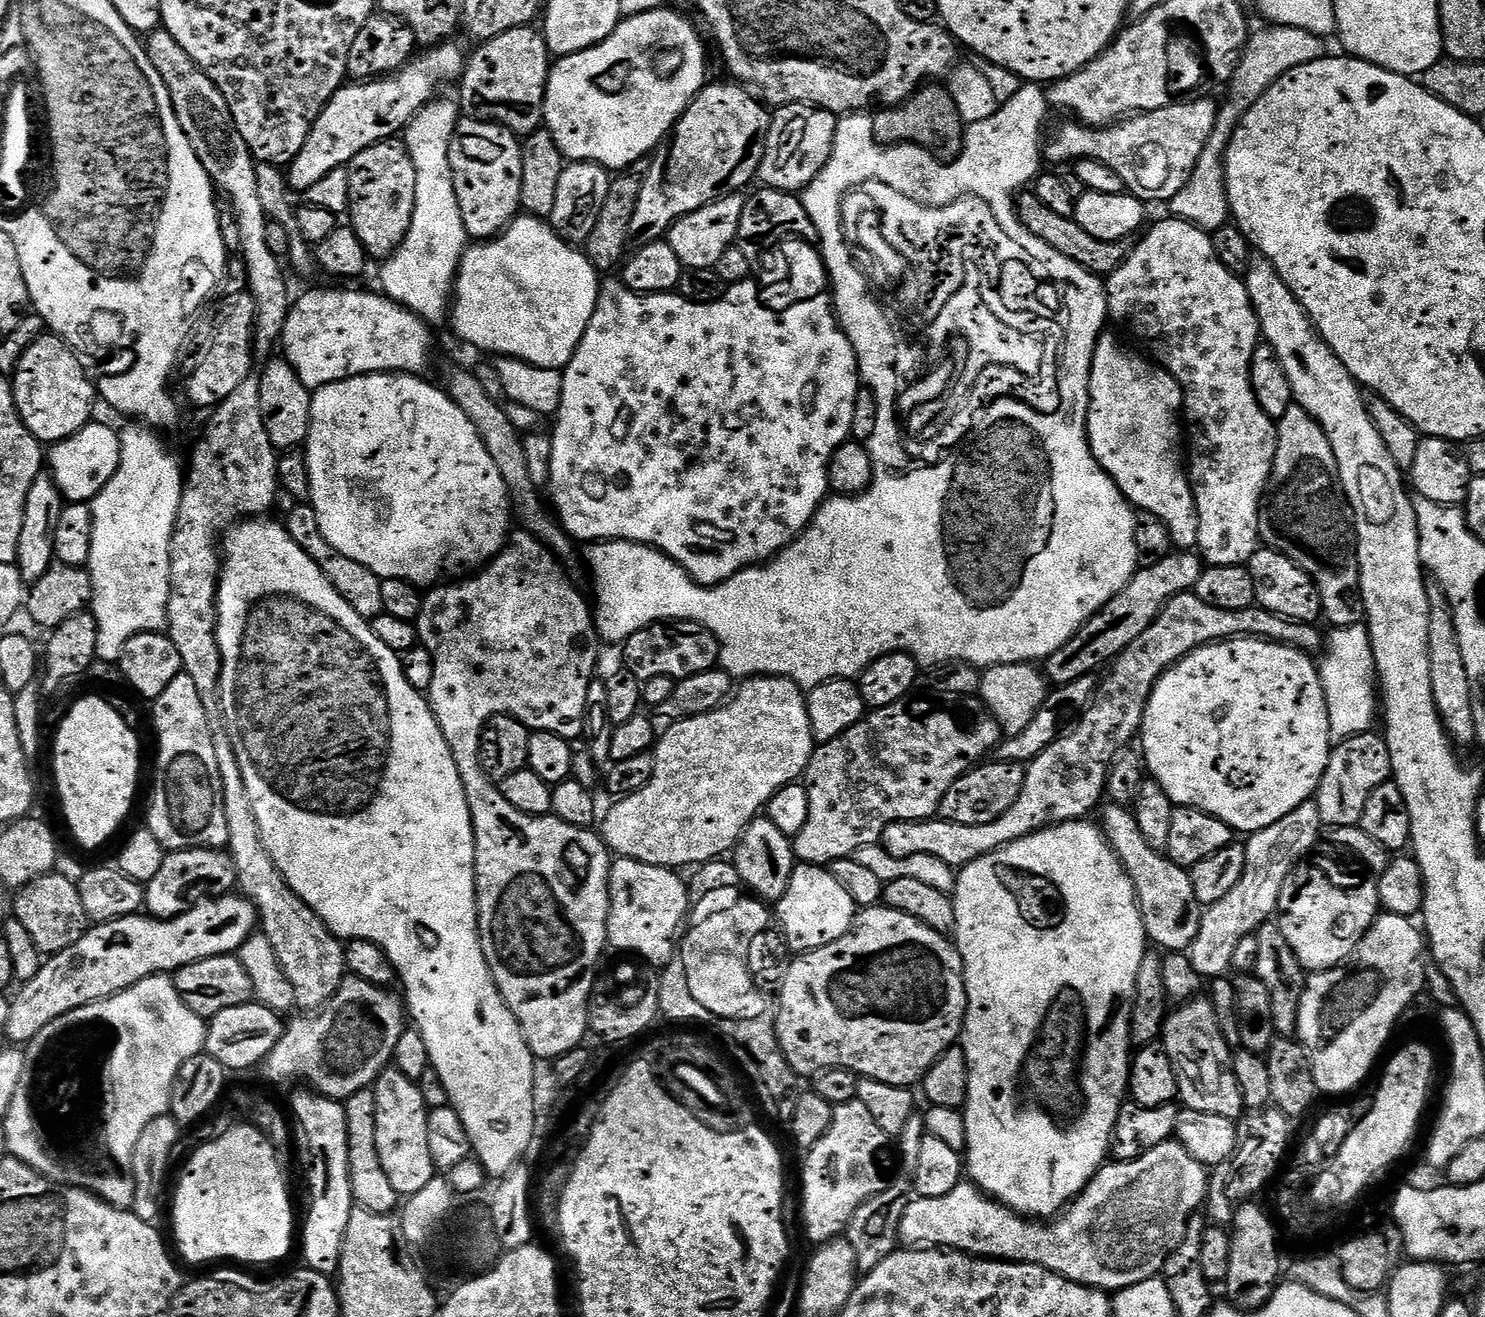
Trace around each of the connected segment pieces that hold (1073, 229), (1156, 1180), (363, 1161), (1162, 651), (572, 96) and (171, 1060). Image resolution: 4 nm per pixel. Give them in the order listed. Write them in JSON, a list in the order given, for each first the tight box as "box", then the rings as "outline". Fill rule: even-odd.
[{"box":[1018,190,1134,278],"outline":[[[1024,190],[1019,193],[1018,215],[1022,226],[1026,226],[1026,230],[1030,230],[1030,234],[1034,234],[1034,238],[1042,238],[1042,242],[1046,242],[1046,246],[1054,246],[1054,250],[1058,250],[1058,254],[1066,254],[1066,258],[1070,258],[1070,262],[1078,262],[1078,266],[1082,266],[1086,271],[1093,272],[1095,276],[1101,278],[1107,278],[1112,275],[1114,270],[1118,270],[1118,266],[1122,266],[1122,262],[1132,253],[1134,247],[1132,236],[1121,240],[1103,240],[1094,238],[1094,234],[1086,234],[1086,230],[1082,230],[1082,226],[1078,226],[1075,218],[1062,218],[1062,214],[1045,206],[1038,199],[1035,190]]]},{"box":[900,1139,1210,1294],"outline":[[[1171,1139],[1166,1141],[1162,1146],[1154,1146],[1154,1150],[1150,1150],[1150,1154],[1142,1154],[1142,1158],[1138,1158],[1137,1160],[1122,1160],[1119,1162],[1105,1163],[1104,1167],[1097,1170],[1096,1177],[1087,1184],[1080,1192],[1080,1195],[1051,1222],[1041,1222],[1036,1218],[1021,1216],[1020,1213],[1013,1212],[1012,1209],[1001,1204],[999,1200],[994,1200],[991,1196],[987,1196],[986,1193],[980,1191],[975,1184],[962,1182],[958,1186],[954,1186],[954,1190],[950,1190],[950,1194],[942,1194],[942,1198],[909,1199],[908,1205],[906,1206],[906,1214],[902,1214],[900,1238],[909,1249],[934,1248],[937,1250],[967,1252],[970,1256],[979,1256],[990,1260],[1010,1260],[1014,1264],[1042,1266],[1054,1274],[1065,1276],[1067,1280],[1085,1284],[1088,1288],[1099,1288],[1102,1292],[1115,1294],[1122,1288],[1129,1288],[1138,1282],[1146,1282],[1147,1280],[1159,1277],[1161,1273],[1163,1273],[1166,1258],[1170,1258],[1170,1254],[1174,1254],[1174,1250],[1178,1250],[1182,1238],[1186,1238],[1186,1230],[1188,1229],[1190,1218],[1197,1215],[1197,1213],[1201,1211],[1202,1205],[1207,1201],[1210,1191],[1208,1172],[1209,1169],[1205,1167],[1205,1165],[1198,1163],[1180,1143],[1175,1139]]]},{"box":[343,1086,402,1214],"outline":[[[369,1086],[350,1094],[350,1098],[343,1101],[343,1106],[346,1114],[350,1190],[355,1207],[374,1210],[374,1214],[393,1214],[397,1211],[402,1198],[394,1190],[386,1170],[382,1170],[382,1161],[378,1159],[378,1126],[376,1125],[378,1106],[374,1099],[374,1087]]]},{"box":[880,591,1320,870],"outline":[[[1195,591],[1178,594],[1162,609],[1154,623],[1146,626],[1146,631],[1140,637],[1134,638],[1134,642],[1130,642],[1130,646],[1126,646],[1126,650],[1122,650],[1122,654],[1112,661],[1110,665],[1112,673],[1105,680],[1099,681],[1091,706],[1079,713],[1078,719],[1067,731],[1057,736],[1054,743],[1046,746],[1046,750],[1042,750],[1042,754],[1038,754],[1038,758],[1034,758],[1026,765],[1022,794],[1018,794],[1018,802],[1014,802],[1014,806],[1010,806],[1010,810],[1006,810],[1006,814],[1002,814],[998,818],[994,818],[994,822],[986,822],[982,826],[962,826],[958,822],[939,818],[899,820],[886,826],[880,844],[886,850],[886,854],[894,854],[894,858],[910,858],[914,854],[930,854],[930,858],[938,858],[941,862],[946,862],[946,866],[959,870],[1010,842],[1032,836],[1044,828],[1051,828],[1053,824],[1065,824],[1071,820],[1083,820],[1091,817],[1093,815],[1091,812],[1096,807],[1098,807],[1097,809],[1101,807],[1100,799],[1106,796],[1106,789],[1110,784],[1110,765],[1113,763],[1114,757],[1125,751],[1131,745],[1128,744],[1131,740],[1133,743],[1137,739],[1140,726],[1144,722],[1144,711],[1148,705],[1148,699],[1163,672],[1174,667],[1178,661],[1190,655],[1196,648],[1203,648],[1205,644],[1215,644],[1233,638],[1270,640],[1274,644],[1288,644],[1291,648],[1298,648],[1302,652],[1316,654],[1320,648],[1318,629],[1316,624],[1303,624],[1297,620],[1287,620],[1259,606],[1246,610],[1218,610],[1218,606],[1209,606],[1207,602],[1202,602],[1202,598],[1198,598]]]},{"box":[542,6,704,170],"outline":[[[665,6],[646,14],[624,16],[600,44],[561,56],[551,65],[542,124],[569,161],[590,160],[609,170],[638,163],[671,133],[676,121],[704,87],[704,44],[695,26],[670,8]]]},{"box":[2,974,208,1196],"outline":[[[164,974],[148,976],[142,982],[130,986],[117,996],[110,997],[109,1000],[99,1000],[93,1004],[82,1006],[78,1010],[70,1010],[70,1014],[62,1014],[62,1018],[52,1019],[50,1026],[43,1028],[26,1045],[26,1067],[22,1072],[21,1082],[18,1082],[14,1102],[10,1102],[12,1116],[6,1113],[2,1117],[2,1130],[6,1134],[9,1153],[15,1159],[29,1164],[35,1172],[44,1168],[40,1175],[58,1186],[80,1187],[94,1193],[96,1196],[100,1195],[100,1188],[96,1188],[96,1184],[100,1184],[100,1180],[128,1178],[130,1182],[135,1182],[133,1162],[128,1162],[128,1166],[124,1162],[120,1162],[116,1158],[116,1154],[112,1152],[112,1144],[135,1144],[135,1146],[138,1146],[138,1138],[141,1136],[142,1130],[146,1130],[146,1126],[150,1126],[153,1118],[169,1115],[174,1078],[178,1074],[182,1062],[186,1062],[204,1052],[204,1039],[207,1033],[208,1025],[205,1017],[194,1014],[194,1010],[190,1010],[190,1006],[186,1006],[180,1001],[175,983]],[[114,1080],[140,1080],[140,1084],[144,1084],[144,1088],[136,1088],[136,1084],[124,1084],[124,1092],[120,1092],[120,1088],[114,1086]]]}]

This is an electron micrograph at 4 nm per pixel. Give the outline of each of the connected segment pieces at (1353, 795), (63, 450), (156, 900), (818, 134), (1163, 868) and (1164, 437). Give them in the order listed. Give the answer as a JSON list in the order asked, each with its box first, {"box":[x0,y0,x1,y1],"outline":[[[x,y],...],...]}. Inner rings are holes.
[{"box":[1314,731,1391,829],"outline":[[[1379,731],[1363,732],[1339,741],[1333,747],[1326,770],[1316,787],[1314,803],[1318,806],[1321,825],[1325,829],[1359,825],[1370,794],[1391,780],[1390,750]]]},{"box":[50,422,120,504],"outline":[[[90,422],[70,438],[51,445],[50,475],[60,488],[65,501],[73,504],[86,504],[96,499],[97,494],[110,482],[118,470],[120,461],[120,432],[108,424]]]},{"box":[144,848,237,920],"outline":[[[187,848],[181,852],[168,852],[158,874],[150,878],[144,890],[144,908],[147,915],[158,920],[173,920],[178,914],[194,907],[199,900],[206,900],[213,896],[231,893],[237,887],[235,862],[227,851],[219,848]]]},{"box":[758,104,837,193],"outline":[[[786,104],[777,107],[770,116],[768,137],[764,143],[764,153],[758,173],[759,183],[783,192],[799,193],[807,188],[810,182],[814,182],[814,178],[818,178],[818,174],[832,156],[837,119],[837,113],[828,112],[825,108],[814,108],[811,104]]]},{"box":[1102,802,1202,953],"outline":[[[1115,802],[1109,805],[1108,809],[1103,809],[1102,831],[1108,838],[1108,844],[1116,851],[1126,874],[1134,882],[1136,901],[1140,904],[1149,941],[1165,953],[1187,952],[1194,938],[1198,938],[1202,915],[1202,905],[1194,895],[1194,882],[1190,882],[1189,869],[1178,866],[1164,852],[1150,847],[1142,838],[1142,830],[1138,830],[1135,815],[1127,807]]]},{"box":[1088,335,1198,549],"outline":[[[1101,335],[1092,359],[1088,444],[1133,509],[1162,518],[1177,549],[1195,549],[1198,514],[1192,483],[1188,481],[1186,440],[1182,435],[1184,389],[1147,355],[1131,352],[1118,337],[1108,335]]]}]

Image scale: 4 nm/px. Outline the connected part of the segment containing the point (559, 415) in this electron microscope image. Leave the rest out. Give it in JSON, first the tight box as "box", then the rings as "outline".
{"box":[547,278,862,586],"outline":[[[749,278],[749,279],[747,279],[747,280],[743,280],[743,281],[742,281],[742,282],[738,282],[738,283],[737,283],[737,284],[734,284],[734,285],[731,285],[731,287],[729,287],[729,288],[728,288],[728,289],[727,289],[727,291],[725,291],[725,294],[724,294],[724,296],[723,296],[723,297],[722,297],[722,299],[720,299],[720,300],[719,300],[719,301],[718,301],[718,302],[710,302],[710,303],[709,303],[709,304],[691,304],[691,303],[690,303],[690,302],[689,302],[689,301],[688,301],[688,300],[687,300],[687,298],[686,298],[686,297],[685,297],[685,296],[681,296],[681,295],[679,295],[679,294],[669,294],[669,293],[667,293],[667,292],[658,292],[658,293],[655,293],[655,294],[641,294],[641,293],[639,293],[639,292],[631,292],[631,290],[629,290],[629,288],[627,288],[627,286],[626,286],[626,285],[625,285],[625,284],[624,284],[624,283],[622,283],[622,282],[621,282],[621,281],[620,281],[620,280],[619,280],[619,279],[616,279],[616,280],[607,280],[607,279],[605,279],[605,280],[604,280],[604,281],[603,281],[603,284],[602,284],[602,287],[601,287],[601,290],[600,290],[600,297],[599,297],[599,298],[598,298],[598,302],[597,302],[597,303],[596,303],[596,309],[595,309],[595,310],[594,310],[594,314],[593,314],[593,315],[592,315],[592,317],[591,317],[591,318],[590,318],[590,326],[586,326],[586,334],[582,334],[582,342],[578,342],[578,346],[577,346],[577,347],[576,347],[576,353],[574,353],[574,355],[572,355],[572,357],[571,357],[571,358],[570,358],[570,362],[569,362],[569,363],[568,363],[568,365],[566,365],[566,367],[564,367],[564,369],[562,369],[562,371],[563,371],[563,374],[564,374],[564,381],[563,381],[563,382],[562,382],[562,402],[561,402],[561,403],[560,403],[560,410],[559,410],[559,412],[557,412],[557,413],[556,413],[556,415],[555,415],[555,417],[554,417],[554,423],[556,423],[556,429],[554,429],[554,430],[553,430],[553,429],[551,429],[551,432],[550,432],[550,435],[551,435],[551,438],[552,438],[552,445],[553,445],[553,446],[554,446],[554,454],[553,454],[553,455],[552,455],[552,457],[551,457],[551,458],[550,458],[550,478],[549,478],[549,479],[548,479],[548,486],[547,486],[547,491],[548,491],[548,492],[549,492],[549,493],[551,493],[551,492],[552,492],[552,500],[551,500],[551,499],[550,499],[550,504],[551,504],[551,507],[552,507],[552,508],[553,508],[553,509],[554,509],[554,515],[555,515],[555,517],[556,517],[556,519],[557,519],[557,520],[559,520],[559,521],[560,521],[560,526],[561,526],[561,527],[562,527],[562,528],[565,528],[565,530],[566,530],[566,531],[568,531],[568,534],[569,534],[569,536],[571,536],[571,537],[572,537],[572,539],[573,539],[573,540],[575,540],[575,541],[577,541],[577,542],[583,542],[583,540],[588,540],[588,541],[587,541],[587,542],[607,542],[607,541],[609,541],[609,540],[632,540],[632,541],[633,541],[633,542],[634,542],[634,543],[636,543],[636,544],[646,544],[646,545],[649,545],[649,546],[651,546],[651,547],[653,547],[653,548],[657,548],[657,549],[658,549],[658,550],[659,550],[659,552],[663,552],[663,553],[664,553],[664,555],[665,555],[665,556],[669,556],[669,557],[670,557],[670,558],[671,558],[671,560],[673,560],[673,561],[674,561],[674,562],[675,562],[675,564],[680,564],[680,565],[681,565],[681,566],[682,566],[682,567],[683,567],[683,568],[685,568],[685,569],[686,569],[686,570],[687,570],[687,572],[689,572],[689,573],[690,573],[690,575],[692,575],[692,579],[694,579],[694,580],[697,580],[697,581],[698,581],[698,583],[700,583],[700,584],[706,584],[706,585],[709,585],[709,586],[715,586],[715,585],[718,585],[718,584],[720,584],[720,583],[722,583],[722,581],[723,581],[723,580],[728,580],[728,579],[730,579],[730,577],[731,577],[731,576],[733,576],[733,575],[734,575],[734,574],[738,574],[738,573],[739,573],[739,572],[741,572],[741,571],[742,571],[742,569],[744,569],[744,568],[750,568],[750,567],[753,567],[753,566],[755,566],[755,565],[758,565],[758,564],[763,564],[763,563],[765,563],[765,562],[767,562],[767,561],[769,561],[769,560],[771,560],[771,559],[773,559],[773,558],[775,558],[775,557],[777,557],[777,556],[779,556],[779,555],[780,555],[780,551],[781,551],[781,550],[783,550],[783,549],[784,549],[784,548],[786,548],[786,547],[788,547],[788,545],[789,545],[789,544],[793,544],[793,543],[794,543],[794,541],[795,541],[795,540],[797,540],[797,538],[799,538],[799,537],[800,537],[800,536],[801,536],[801,534],[803,534],[803,533],[804,533],[804,532],[805,532],[805,531],[806,531],[806,530],[807,530],[807,529],[808,529],[808,524],[809,524],[809,522],[811,522],[811,521],[812,521],[812,520],[813,520],[813,519],[814,519],[814,518],[815,518],[815,516],[816,516],[816,512],[817,512],[817,511],[818,511],[818,510],[819,510],[819,509],[820,509],[820,506],[821,506],[821,504],[823,504],[823,503],[824,503],[824,501],[825,501],[825,500],[827,500],[827,499],[829,499],[829,496],[830,496],[830,489],[829,489],[829,487],[828,487],[828,463],[829,463],[829,462],[830,462],[830,458],[831,458],[831,457],[832,457],[832,455],[833,455],[833,454],[834,454],[834,450],[838,450],[838,446],[842,446],[842,445],[843,445],[843,444],[844,444],[844,442],[845,442],[845,440],[847,440],[847,439],[849,439],[849,437],[851,437],[851,435],[852,435],[852,423],[853,423],[853,422],[854,422],[854,406],[855,406],[855,405],[856,405],[856,395],[858,395],[858,393],[860,393],[860,392],[861,392],[861,390],[862,390],[862,381],[861,381],[861,379],[860,379],[860,374],[859,374],[859,371],[858,371],[858,369],[857,369],[857,367],[856,367],[856,355],[855,355],[855,354],[854,354],[854,346],[850,346],[850,342],[849,342],[849,341],[848,341],[848,339],[847,339],[847,338],[846,338],[846,334],[845,334],[845,333],[844,333],[844,331],[842,331],[842,329],[840,329],[840,321],[839,321],[839,320],[837,320],[837,319],[836,319],[836,314],[835,314],[835,311],[834,311],[834,309],[833,309],[833,306],[832,306],[832,302],[831,302],[831,299],[829,299],[829,297],[828,297],[828,296],[827,296],[827,295],[824,295],[824,294],[819,294],[819,295],[818,295],[818,296],[816,296],[816,297],[814,297],[814,298],[810,298],[810,299],[809,299],[809,300],[806,300],[806,301],[802,301],[802,302],[798,302],[798,303],[797,303],[797,304],[796,304],[796,305],[792,305],[792,306],[790,306],[790,307],[789,307],[789,308],[788,308],[788,309],[782,309],[782,310],[780,310],[780,311],[776,311],[776,310],[774,310],[774,309],[768,309],[768,308],[767,308],[767,306],[766,306],[766,305],[764,305],[764,304],[763,304],[763,303],[762,303],[762,302],[761,302],[761,301],[760,301],[760,288],[759,288],[759,287],[758,287],[758,284],[755,284],[755,282],[754,282],[754,281],[755,281],[755,279],[752,279],[752,278]]]}

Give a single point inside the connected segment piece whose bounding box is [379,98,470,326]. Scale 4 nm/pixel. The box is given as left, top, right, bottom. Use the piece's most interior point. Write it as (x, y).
(420, 275)

